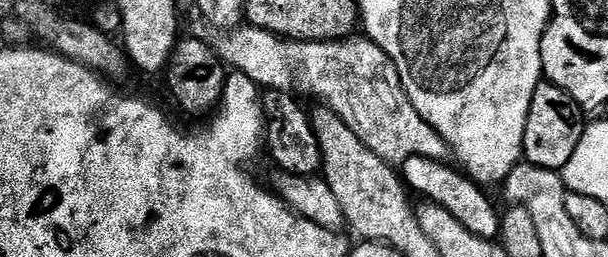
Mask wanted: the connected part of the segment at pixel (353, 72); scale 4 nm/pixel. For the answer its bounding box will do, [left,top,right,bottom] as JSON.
[213,26,448,166]

